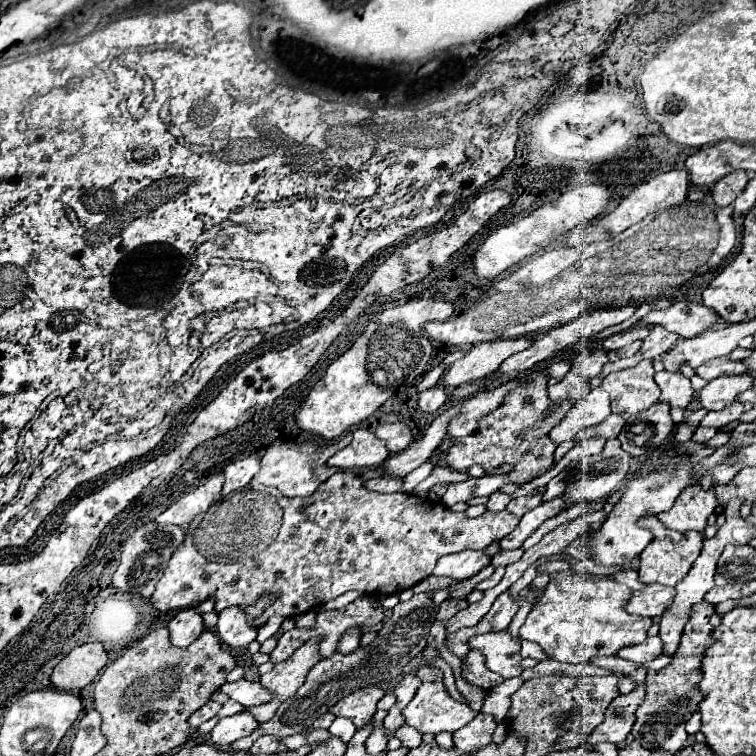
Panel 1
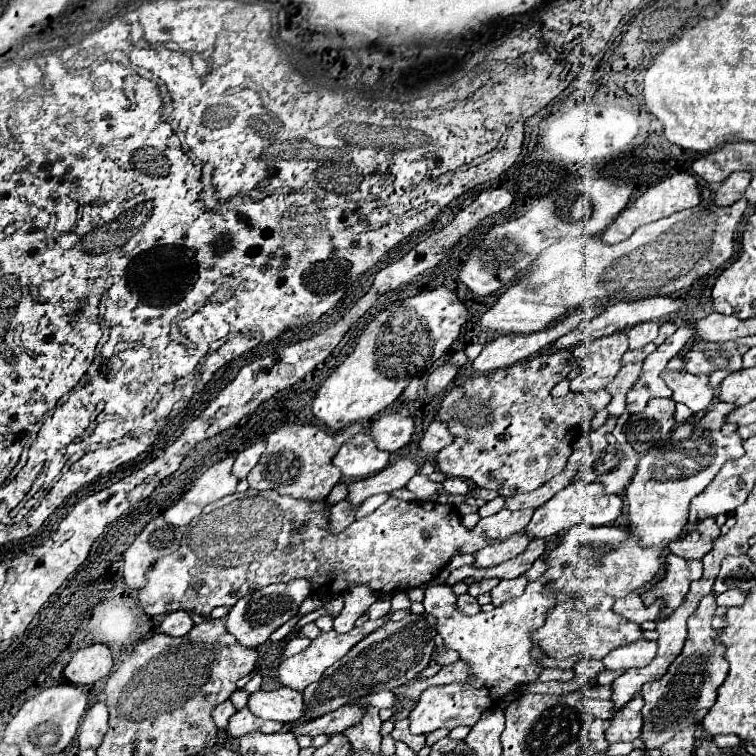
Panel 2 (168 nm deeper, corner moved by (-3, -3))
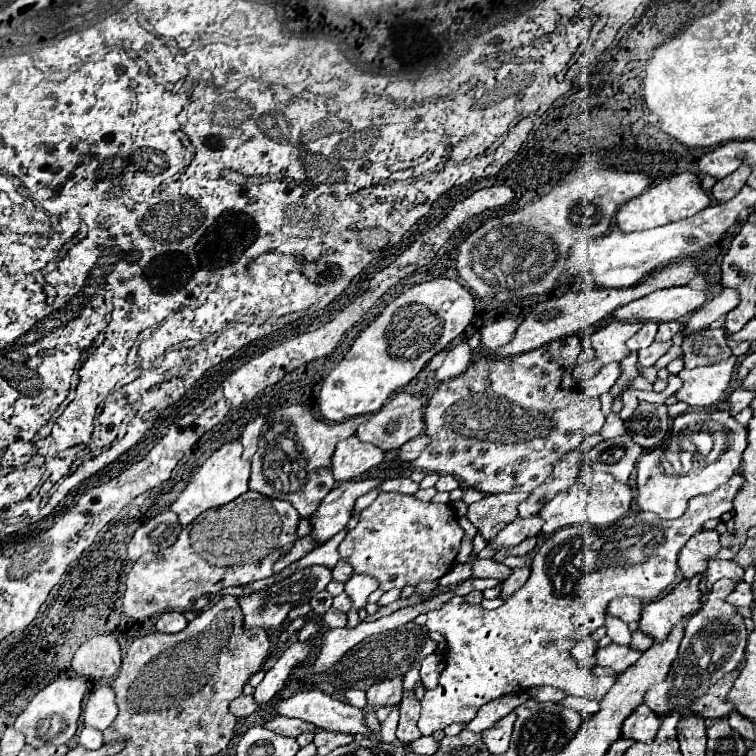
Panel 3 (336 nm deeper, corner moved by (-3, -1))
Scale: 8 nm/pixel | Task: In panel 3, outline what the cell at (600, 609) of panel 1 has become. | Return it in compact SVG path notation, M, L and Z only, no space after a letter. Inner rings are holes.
M607 614L605 628L607 628L607 636L609 636L615 644L629 646L629 642L631 642L631 632L629 632L629 628L627 628L625 622L619 622L615 616L609 616L609 614Z

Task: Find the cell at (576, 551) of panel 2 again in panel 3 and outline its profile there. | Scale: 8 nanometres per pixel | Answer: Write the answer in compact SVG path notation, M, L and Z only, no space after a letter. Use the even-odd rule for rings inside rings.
M737 472L727 484L719 486L717 490L691 498L687 512L677 520L663 520L657 518L657 514L649 512L631 512L629 516L621 518L621 522L613 522L613 526L565 526L557 530L533 556L529 582L525 582L525 586L517 590L517 594L509 596L497 610L483 610L481 606L467 604L465 598L455 596L441 608L427 612L427 628L437 630L445 636L447 652L445 668L439 676L437 688L425 690L425 696L421 700L421 734L431 736L435 730L443 730L453 722L471 722L477 710L487 702L499 696L525 692L533 686L555 686L567 696L585 696L599 702L609 692L613 682L617 682L617 674L595 676L585 668L579 670L569 650L577 640L593 634L603 626L607 604L613 598L629 594L651 602L653 598L661 596L665 588L675 580L679 550L695 532L701 530L707 520L721 518L733 508L733 496L743 486L743 482L745 478Z

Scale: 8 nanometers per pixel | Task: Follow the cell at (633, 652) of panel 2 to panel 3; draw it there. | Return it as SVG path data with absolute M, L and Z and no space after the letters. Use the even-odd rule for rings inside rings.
M609 644L605 648L599 648L595 652L595 660L599 666L611 668L615 674L625 672L629 666L633 666L641 658L641 652L631 650L629 646L619 646L619 644Z

